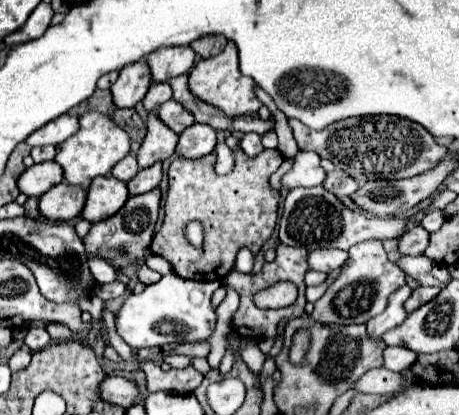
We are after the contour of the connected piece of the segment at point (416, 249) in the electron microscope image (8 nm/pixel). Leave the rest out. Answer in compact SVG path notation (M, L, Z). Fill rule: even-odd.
M418 224L414 228L410 228L402 238L400 238L400 252L404 256L418 256L424 254L426 246L428 246L428 232Z

